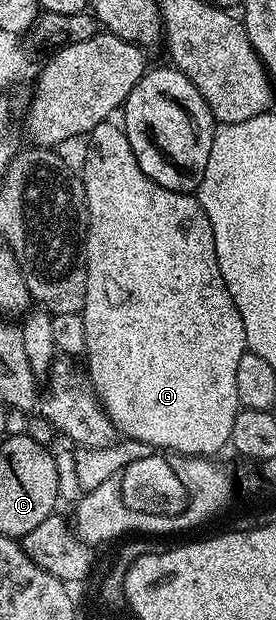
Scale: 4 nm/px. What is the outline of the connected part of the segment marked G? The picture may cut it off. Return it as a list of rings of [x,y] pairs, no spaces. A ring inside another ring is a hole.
[[[118,123],[99,124],[86,137],[85,143],[87,157],[83,160],[83,172],[81,171],[83,189],[87,195],[87,289],[81,313],[85,322],[87,347],[85,371],[103,403],[103,409],[115,424],[116,433],[128,440],[145,443],[154,450],[168,450],[180,456],[214,457],[214,452],[221,451],[223,447],[226,449],[231,442],[233,418],[237,418],[240,410],[237,398],[237,362],[241,362],[241,354],[248,351],[248,347],[241,314],[225,286],[225,278],[221,278],[221,266],[217,266],[213,226],[209,226],[209,218],[194,195],[174,192],[147,177],[145,170],[137,166],[133,146],[129,146],[129,138]]]

